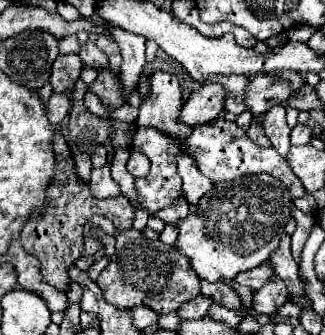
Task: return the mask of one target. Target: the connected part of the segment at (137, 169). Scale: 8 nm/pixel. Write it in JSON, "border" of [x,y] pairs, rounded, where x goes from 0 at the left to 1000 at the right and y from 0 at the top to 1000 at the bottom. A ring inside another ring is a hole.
{"border":[[[406,451],[400,457],[400,475],[394,475],[394,510],[406,528],[449,528],[455,522],[455,504],[462,504],[462,481],[443,457],[425,457],[425,451]]]}

